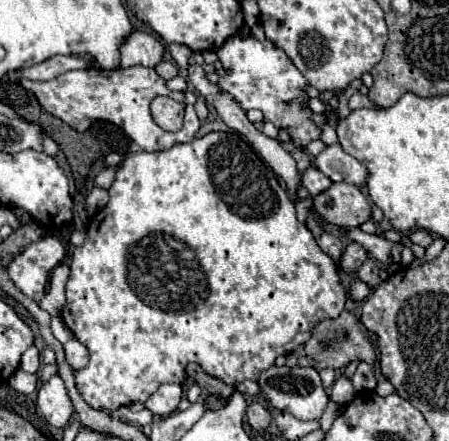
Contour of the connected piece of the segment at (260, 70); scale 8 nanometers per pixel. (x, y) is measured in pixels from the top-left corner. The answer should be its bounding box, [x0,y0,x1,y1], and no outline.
[218,34,320,146]

